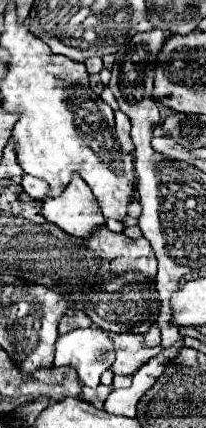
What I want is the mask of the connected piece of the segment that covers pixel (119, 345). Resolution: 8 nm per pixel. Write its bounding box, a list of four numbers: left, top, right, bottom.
[111,334,163,376]

